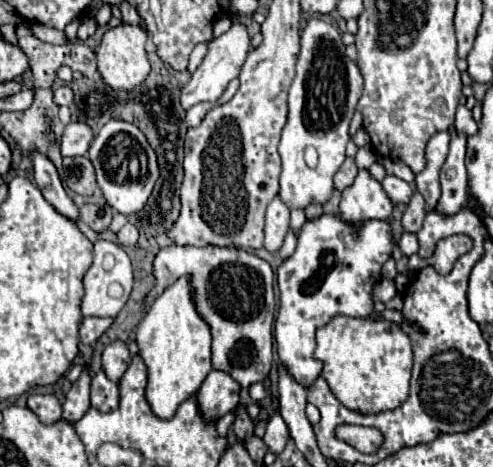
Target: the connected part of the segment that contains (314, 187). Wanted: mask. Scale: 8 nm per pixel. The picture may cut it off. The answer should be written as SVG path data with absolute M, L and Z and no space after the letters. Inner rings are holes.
M312 19L302 31L302 49L296 63L296 77L288 91L288 121L280 137L280 157L282 157L282 173L280 173L280 193L278 197L288 205L288 209L306 209L310 203L324 205L332 191L332 177L340 169L346 159L346 143L348 143L348 125L356 111L356 103L362 95L362 73L354 61L344 55L344 45L340 41L340 33L334 25ZM308 147L314 147L318 153L318 165L310 169L304 161L304 153Z

